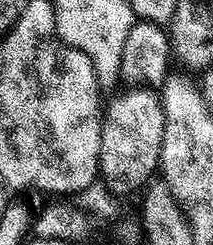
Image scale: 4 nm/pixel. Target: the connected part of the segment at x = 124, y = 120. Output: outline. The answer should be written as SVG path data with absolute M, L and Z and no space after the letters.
M142 85L126 90L130 91L119 90L102 112L98 169L101 182L106 182L105 190L114 197L130 195L137 187L145 188L155 178L164 141L166 114L159 92Z

